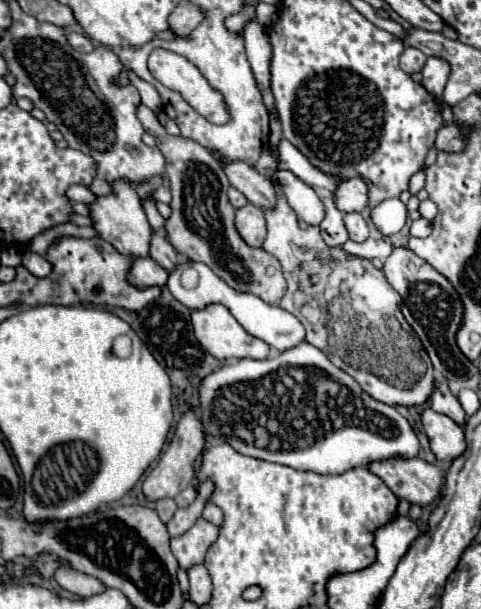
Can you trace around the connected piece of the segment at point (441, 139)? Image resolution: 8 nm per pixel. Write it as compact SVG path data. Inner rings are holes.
M453 122L449 126L443 126L437 134L435 148L437 150L447 150L447 152L461 152L465 146L465 140L461 138L461 128Z

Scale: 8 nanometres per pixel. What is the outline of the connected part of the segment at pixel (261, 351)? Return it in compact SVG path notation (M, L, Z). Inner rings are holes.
M209 304L201 310L193 310L191 312L191 324L193 324L193 332L195 338L199 340L199 344L203 346L203 350L207 350L211 356L225 360L225 358L255 358L255 360L263 360L269 354L269 346L253 336L249 336L243 326L231 316L231 312L221 306L221 304Z

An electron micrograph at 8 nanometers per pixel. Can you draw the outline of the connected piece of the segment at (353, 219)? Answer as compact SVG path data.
M359 212L345 214L345 226L347 226L349 238L353 242L365 242L369 238L369 224L363 214L359 214Z

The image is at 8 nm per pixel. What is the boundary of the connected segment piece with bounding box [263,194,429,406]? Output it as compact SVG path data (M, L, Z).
M283 194L277 196L275 208L265 210L265 220L267 238L263 250L279 260L287 280L287 294L279 306L305 326L307 342L323 350L335 366L351 374L375 400L389 406L425 404L429 392L411 392L411 388L427 372L429 358L417 334L403 328L403 320L399 318L401 296L391 288L383 270L375 268L371 260L359 256L347 258L339 246L327 246L319 234L319 226L301 230L295 210L291 210Z

